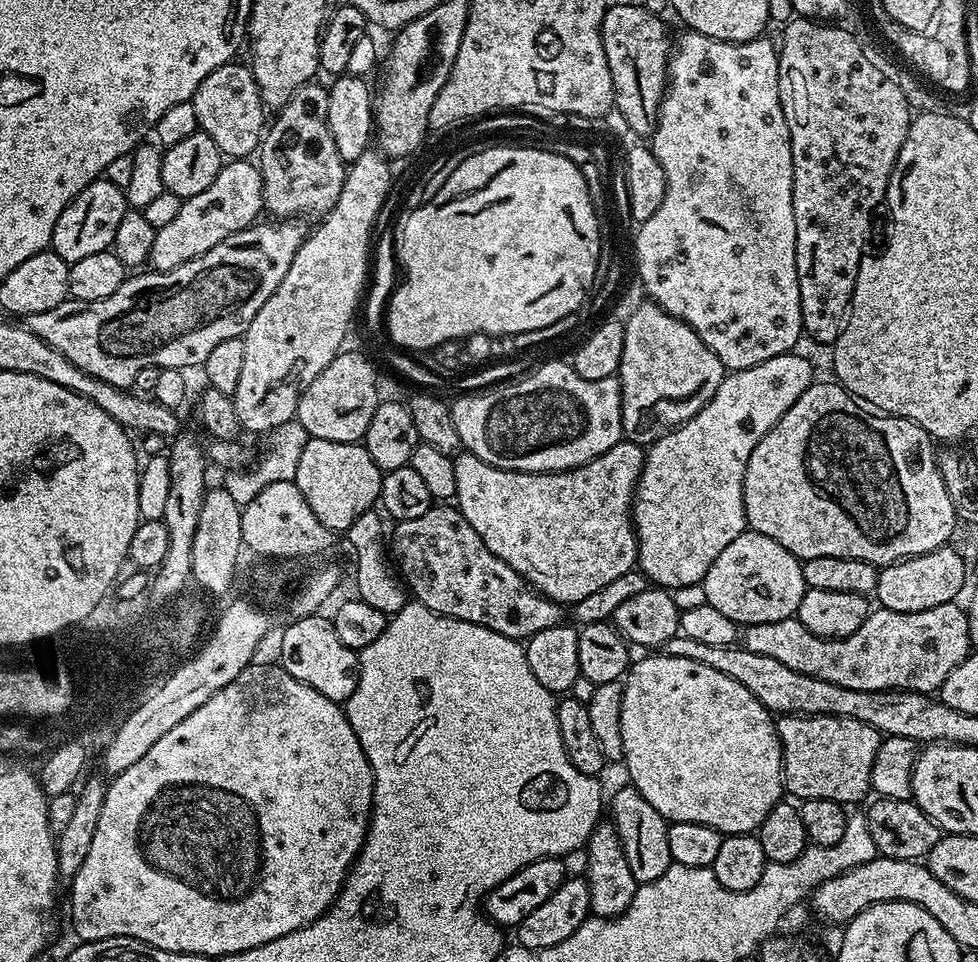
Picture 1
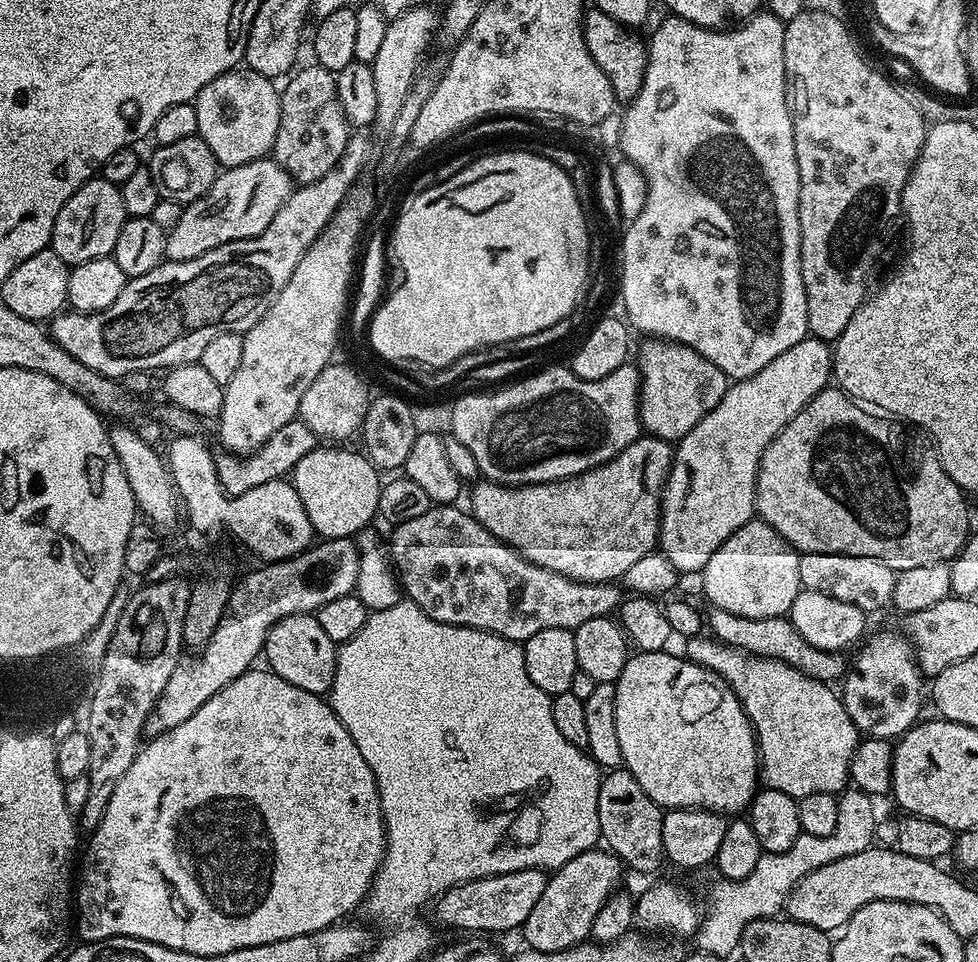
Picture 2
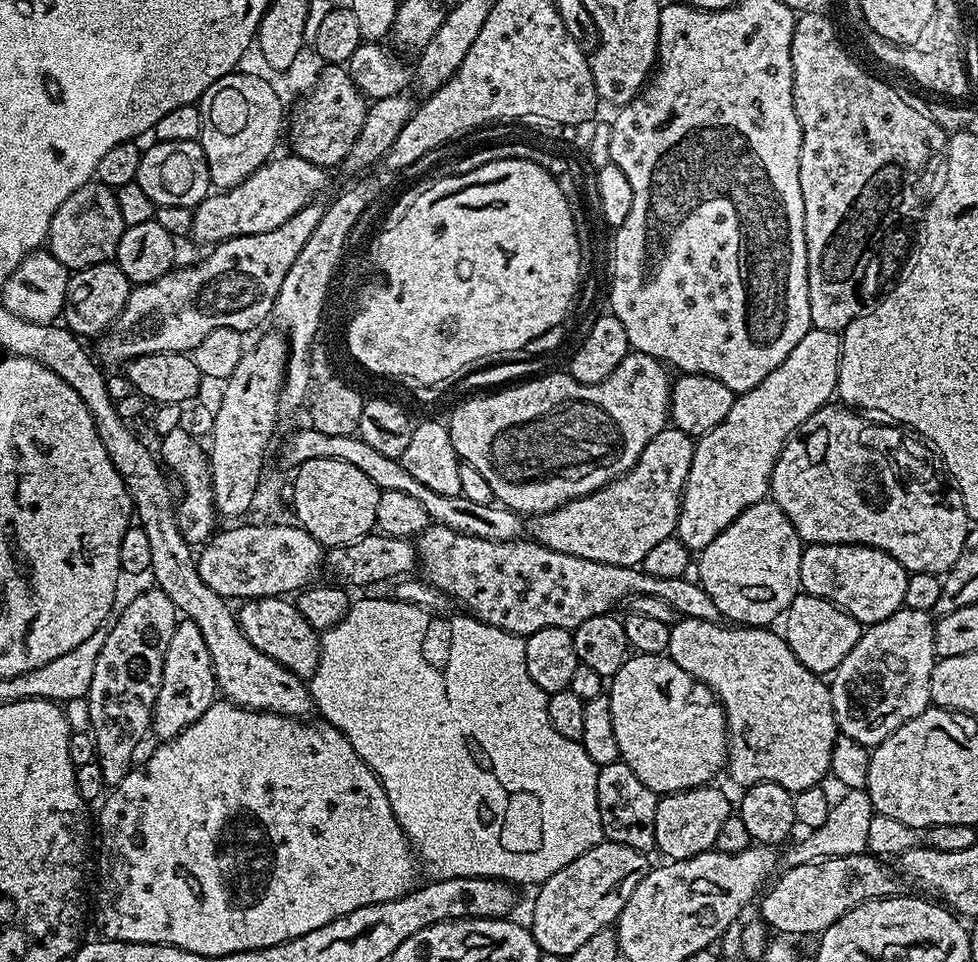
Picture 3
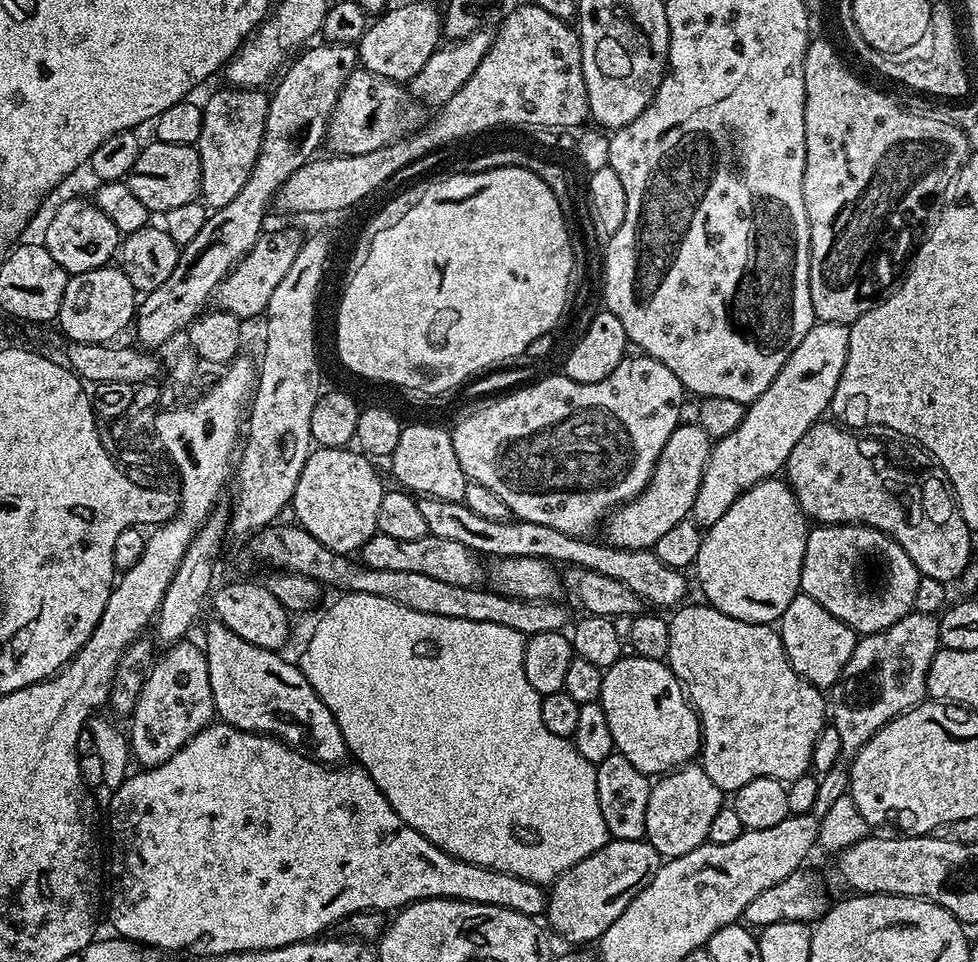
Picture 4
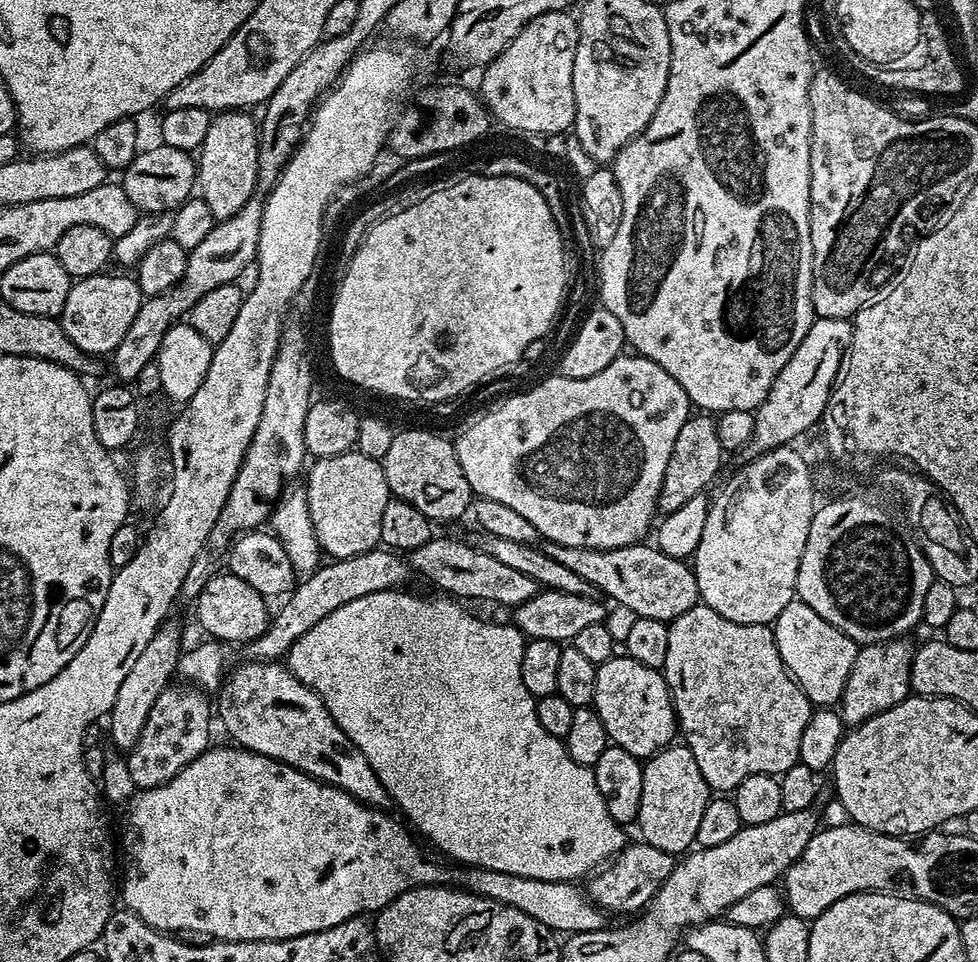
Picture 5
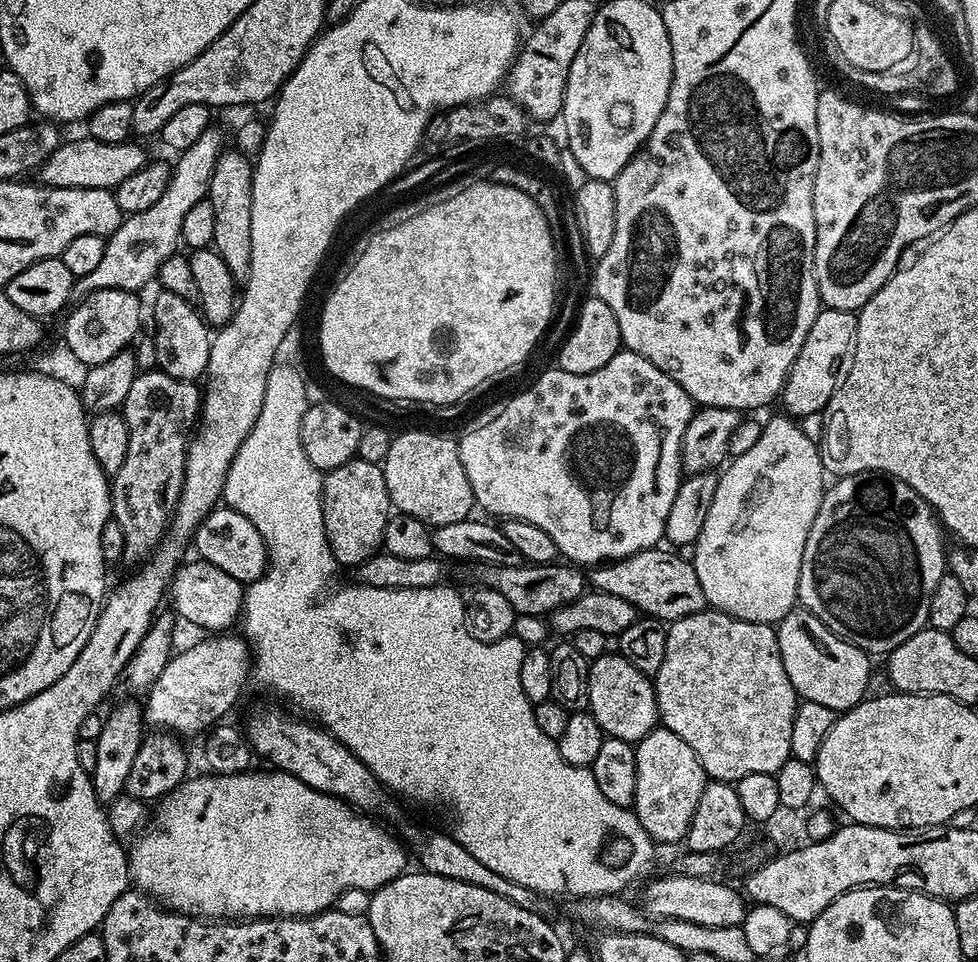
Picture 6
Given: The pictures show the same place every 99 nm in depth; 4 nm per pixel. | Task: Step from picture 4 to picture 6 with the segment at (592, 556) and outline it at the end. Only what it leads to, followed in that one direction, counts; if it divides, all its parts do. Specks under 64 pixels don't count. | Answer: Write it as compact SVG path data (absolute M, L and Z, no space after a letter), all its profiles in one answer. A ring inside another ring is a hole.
M664 546L647 548L621 560L605 562L593 567L591 572L590 584L595 591L626 598L626 602L630 602L639 613L648 618L671 622L690 614L698 614L706 608L702 582L698 582L698 574L692 562L683 561L676 550Z

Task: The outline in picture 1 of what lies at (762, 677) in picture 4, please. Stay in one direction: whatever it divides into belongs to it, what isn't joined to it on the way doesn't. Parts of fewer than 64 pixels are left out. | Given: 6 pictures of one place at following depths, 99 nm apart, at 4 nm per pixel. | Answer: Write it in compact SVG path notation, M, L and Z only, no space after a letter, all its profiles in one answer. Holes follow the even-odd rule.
M784 714L776 720L776 733L784 755L784 786L789 797L797 796L792 798L800 802L810 798L830 798L839 804L851 806L858 803L864 795L869 795L872 787L870 770L874 766L874 754L878 754L882 739L882 733L877 728L858 718L845 716Z

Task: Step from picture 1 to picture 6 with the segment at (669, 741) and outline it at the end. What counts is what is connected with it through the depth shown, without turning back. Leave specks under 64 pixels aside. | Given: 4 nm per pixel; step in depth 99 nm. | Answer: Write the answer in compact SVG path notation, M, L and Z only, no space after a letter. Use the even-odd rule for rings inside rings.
M619 654L599 656L597 660L589 663L588 669L590 670L590 698L587 711L591 712L598 726L602 726L605 737L613 736L619 740L635 742L657 727L660 711L656 701L656 685L649 677L642 674L642 670L634 670L634 666L630 666L630 662L626 662L626 658L622 658Z

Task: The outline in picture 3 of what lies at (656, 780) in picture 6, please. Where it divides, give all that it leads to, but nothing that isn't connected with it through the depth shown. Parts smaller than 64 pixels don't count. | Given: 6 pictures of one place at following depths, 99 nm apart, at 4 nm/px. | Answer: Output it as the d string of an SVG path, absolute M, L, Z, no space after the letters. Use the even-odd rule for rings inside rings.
M717 786L691 788L685 792L670 792L656 801L654 814L654 838L658 852L669 861L694 858L715 849L721 827L734 814L734 804Z

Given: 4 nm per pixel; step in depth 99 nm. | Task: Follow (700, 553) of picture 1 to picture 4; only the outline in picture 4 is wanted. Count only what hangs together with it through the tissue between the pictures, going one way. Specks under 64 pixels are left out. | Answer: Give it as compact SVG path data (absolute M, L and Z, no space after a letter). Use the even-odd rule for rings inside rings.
M813 323L806 338L802 338L802 342L798 342L798 346L790 354L790 358L786 358L782 370L778 370L774 382L770 382L770 386L766 386L766 390L762 390L758 399L747 405L742 422L738 422L738 430L733 430L731 434L726 434L726 438L713 443L712 453L706 462L706 470L702 474L702 486L698 486L698 498L694 498L692 507L691 519L695 520L697 524L707 526L718 522L718 518L722 518L722 514L726 514L726 510L730 510L730 506L734 506L734 502L743 492L750 490L758 482L773 479L779 473L776 471L779 468L781 471L787 465L790 450L794 450L794 446L798 446L802 434L806 434L806 430L810 430L812 425L823 417L820 415L824 411L826 413L829 411L834 398L834 390L838 386L838 382L842 378L842 370L846 366L848 330L849 325L846 324Z

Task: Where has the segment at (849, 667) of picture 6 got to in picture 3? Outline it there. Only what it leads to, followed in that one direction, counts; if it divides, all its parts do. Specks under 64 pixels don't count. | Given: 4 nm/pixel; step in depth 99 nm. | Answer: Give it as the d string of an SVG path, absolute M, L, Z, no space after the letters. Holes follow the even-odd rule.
M807 594L794 598L783 617L783 624L782 635L790 650L794 650L798 662L817 674L832 674L846 658L846 654L854 649L862 633L862 625L850 614L843 612L837 604Z

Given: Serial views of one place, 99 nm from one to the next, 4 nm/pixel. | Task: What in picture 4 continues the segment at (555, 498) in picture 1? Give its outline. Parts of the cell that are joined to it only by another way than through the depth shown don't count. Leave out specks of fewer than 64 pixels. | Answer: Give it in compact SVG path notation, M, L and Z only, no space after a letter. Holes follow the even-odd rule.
M698 422L679 424L674 434L666 438L666 446L662 446L662 454L658 454L654 470L643 490L607 517L607 543L626 550L652 550L658 538L663 538L671 528L678 526L678 522L689 519L694 498L698 498L698 486L702 486L702 474L706 470L713 443Z

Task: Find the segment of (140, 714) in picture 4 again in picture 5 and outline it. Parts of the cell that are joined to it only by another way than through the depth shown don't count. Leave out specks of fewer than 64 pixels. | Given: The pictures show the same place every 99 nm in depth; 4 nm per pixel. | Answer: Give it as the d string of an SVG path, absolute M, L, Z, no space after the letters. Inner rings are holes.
M169 683L168 689L158 694L158 702L154 702L150 710L150 718L146 718L146 726L142 726L142 732L138 734L138 742L134 742L134 746L127 749L128 773L137 789L157 788L170 782L170 778L177 776L184 767L194 762L194 758L198 758L210 746L211 740L208 739L212 736L212 728L208 723L214 720L214 704L213 701L212 704L208 701L209 693L197 688L195 684L176 683Z

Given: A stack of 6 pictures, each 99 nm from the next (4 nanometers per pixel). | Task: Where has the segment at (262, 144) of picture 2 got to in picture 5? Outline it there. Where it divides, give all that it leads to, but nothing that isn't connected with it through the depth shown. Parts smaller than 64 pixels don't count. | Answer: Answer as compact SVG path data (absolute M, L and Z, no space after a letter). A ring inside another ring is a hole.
M229 110L213 115L210 130L206 130L206 138L198 149L198 196L206 202L206 206L210 206L210 214L214 214L217 222L238 214L238 210L242 210L256 192L260 134L252 115L248 110Z

